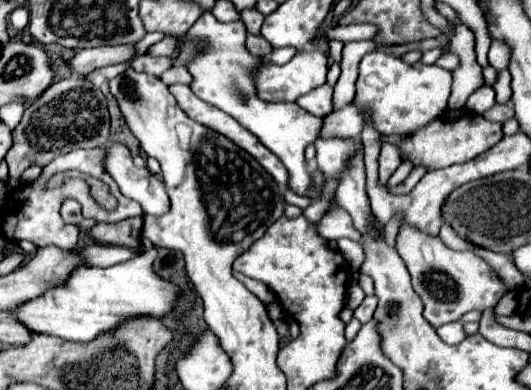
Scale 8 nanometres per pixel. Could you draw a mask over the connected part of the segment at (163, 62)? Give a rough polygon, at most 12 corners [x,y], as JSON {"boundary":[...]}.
{"boundary":[[146,53],[131,63],[137,72],[160,77],[171,68],[170,56]]}

